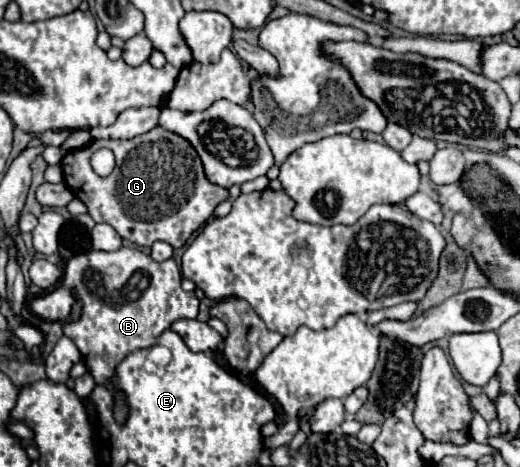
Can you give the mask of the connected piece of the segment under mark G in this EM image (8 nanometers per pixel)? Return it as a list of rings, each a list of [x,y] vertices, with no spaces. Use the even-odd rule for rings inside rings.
[[[161,126],[133,140],[93,140],[87,148],[73,150],[63,158],[63,174],[65,184],[69,184],[71,192],[87,206],[95,222],[105,222],[113,226],[121,238],[147,248],[157,240],[181,248],[193,232],[205,226],[217,204],[229,198],[227,188],[207,180],[201,158],[191,142]],[[101,148],[109,148],[117,158],[117,166],[107,178],[97,176],[91,168],[91,156]],[[207,192],[215,196],[207,198]]]

